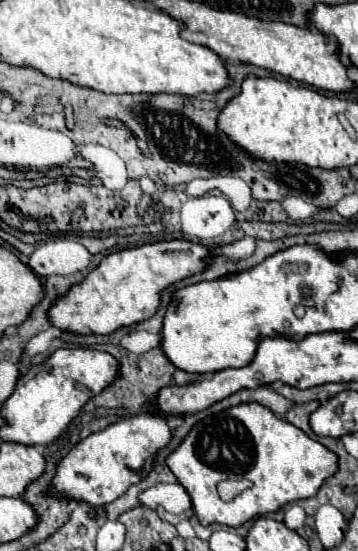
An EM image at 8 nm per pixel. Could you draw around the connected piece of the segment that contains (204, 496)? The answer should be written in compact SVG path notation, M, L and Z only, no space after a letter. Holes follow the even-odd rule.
M241 403L237 407L225 409L217 415L207 417L207 423L199 421L189 431L189 435L179 445L179 449L167 457L167 467L173 471L177 481L191 495L193 509L201 525L221 523L227 527L241 527L245 521L255 519L257 515L261 517L267 513L275 513L287 503L313 497L323 485L323 481L331 477L335 469L339 469L339 457L335 457L335 453L331 453L325 445L311 439L289 421L271 413L267 407L259 403ZM223 479L249 479L253 487L241 493L239 497L235 497L231 503L225 503L217 495L217 483Z

